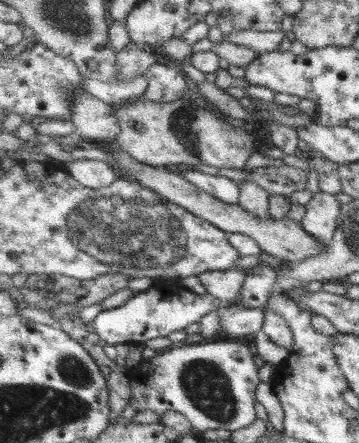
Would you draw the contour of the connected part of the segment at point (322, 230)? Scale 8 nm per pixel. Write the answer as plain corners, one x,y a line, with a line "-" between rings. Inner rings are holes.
323,190
315,192
313,199
306,205
301,225
325,247
332,242
337,231
342,206
335,195

